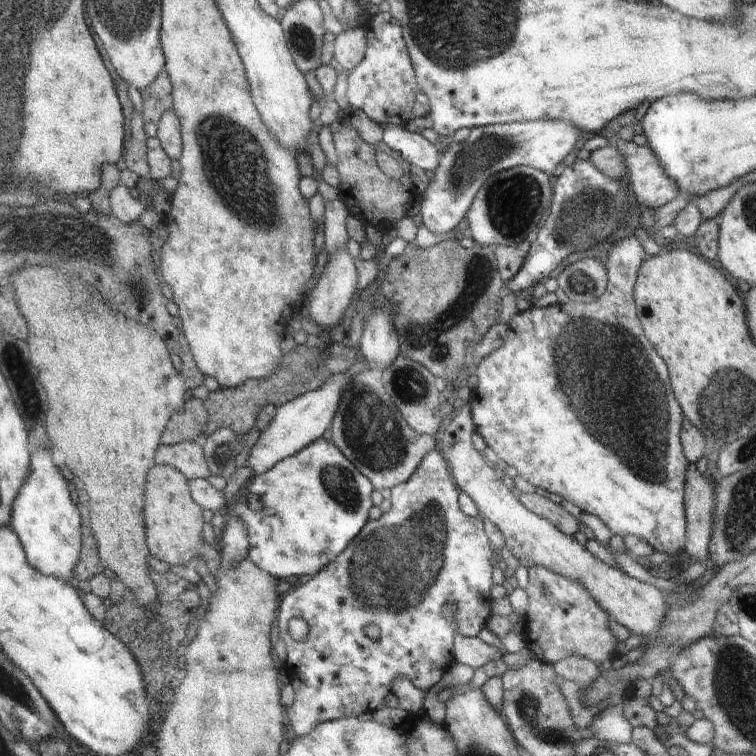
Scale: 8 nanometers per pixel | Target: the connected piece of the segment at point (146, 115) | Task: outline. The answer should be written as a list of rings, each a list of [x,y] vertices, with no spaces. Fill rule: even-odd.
[[[166,69],[146,90],[140,91],[143,100],[143,127],[148,137],[157,136],[161,116],[173,108],[171,80]]]

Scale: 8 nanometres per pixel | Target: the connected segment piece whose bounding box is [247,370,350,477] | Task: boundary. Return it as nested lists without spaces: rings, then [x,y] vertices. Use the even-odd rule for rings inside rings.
[[[350,370],[327,380],[326,384],[319,389],[307,392],[277,407],[273,421],[265,431],[259,433],[258,440],[250,449],[247,466],[252,471],[252,476],[266,473],[280,461],[300,452],[315,440],[323,438],[322,435],[334,420],[339,398],[345,392],[343,388],[347,385],[349,378]]]

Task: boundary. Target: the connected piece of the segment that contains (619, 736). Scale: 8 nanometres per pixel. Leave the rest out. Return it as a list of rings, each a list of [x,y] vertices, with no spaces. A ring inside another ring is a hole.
[[[622,703],[606,707],[588,726],[593,736],[606,742],[630,744],[633,726],[624,709]]]

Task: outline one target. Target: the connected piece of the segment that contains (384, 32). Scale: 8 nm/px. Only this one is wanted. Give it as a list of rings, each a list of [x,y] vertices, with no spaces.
[[[380,11],[374,16],[368,16],[363,25],[367,30],[367,49],[363,62],[348,75],[349,106],[357,108],[363,120],[372,120],[382,127],[404,127],[409,120],[426,116],[431,109],[429,98],[418,86],[400,23],[390,12]]]

